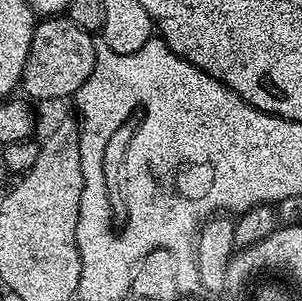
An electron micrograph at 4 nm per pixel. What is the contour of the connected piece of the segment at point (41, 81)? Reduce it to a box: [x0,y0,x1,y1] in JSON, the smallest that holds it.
[22,17,97,100]

